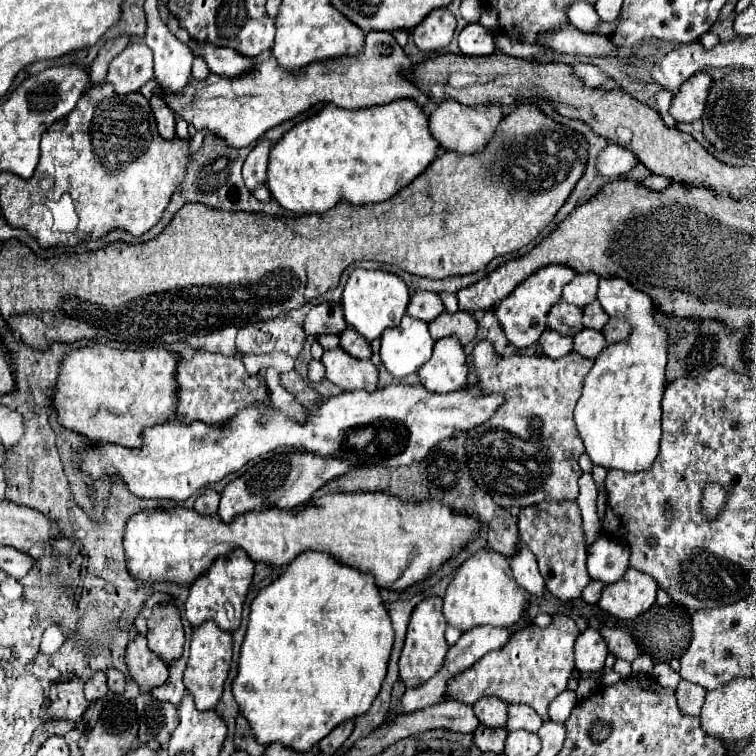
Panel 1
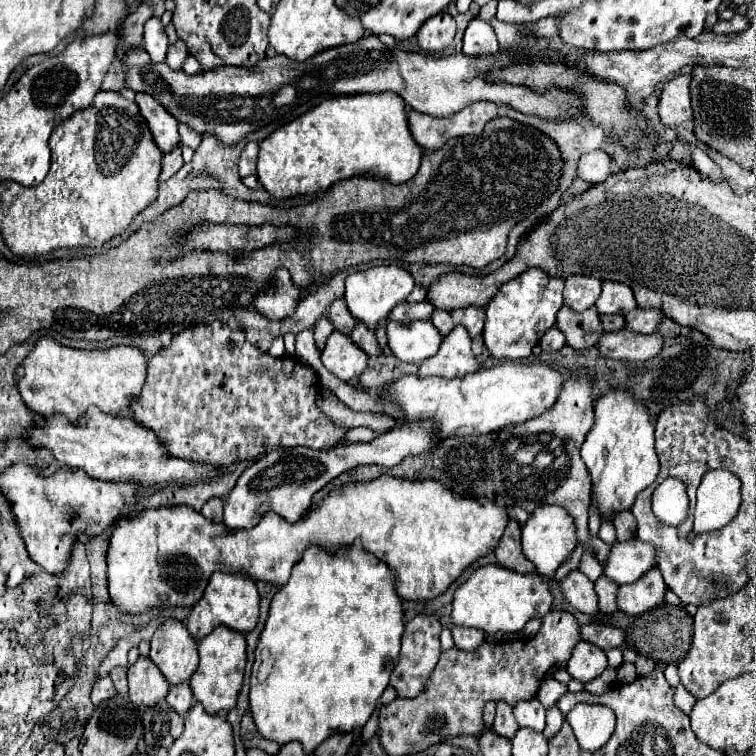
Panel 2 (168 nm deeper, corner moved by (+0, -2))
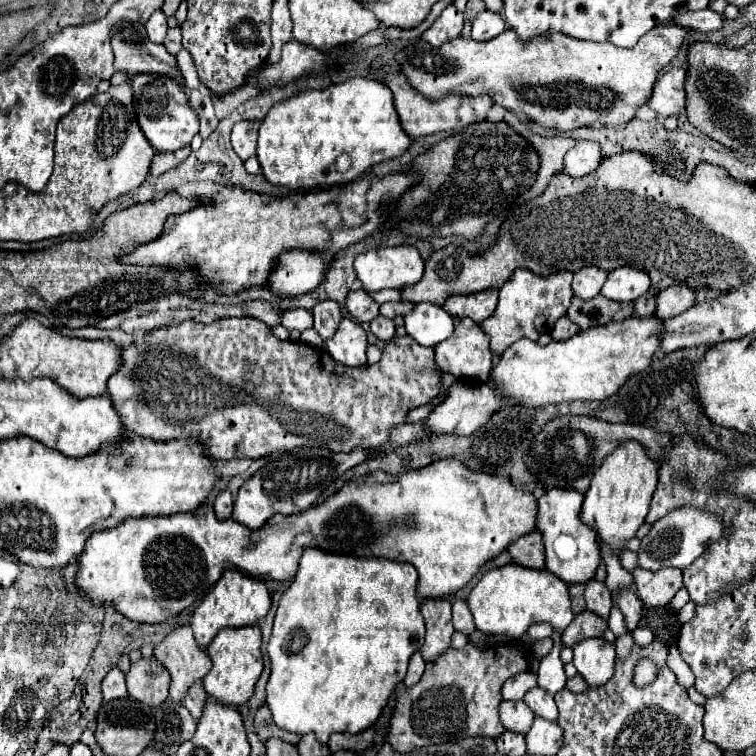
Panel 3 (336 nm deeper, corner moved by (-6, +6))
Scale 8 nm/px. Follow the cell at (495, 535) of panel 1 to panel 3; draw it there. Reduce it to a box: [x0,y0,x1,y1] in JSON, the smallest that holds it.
[508,532,544,568]

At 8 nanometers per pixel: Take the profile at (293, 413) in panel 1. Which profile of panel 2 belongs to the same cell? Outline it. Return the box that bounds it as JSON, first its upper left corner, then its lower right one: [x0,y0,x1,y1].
[348,428,376,442]

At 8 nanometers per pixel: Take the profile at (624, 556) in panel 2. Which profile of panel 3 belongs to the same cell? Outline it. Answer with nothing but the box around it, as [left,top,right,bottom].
[638,508,724,570]

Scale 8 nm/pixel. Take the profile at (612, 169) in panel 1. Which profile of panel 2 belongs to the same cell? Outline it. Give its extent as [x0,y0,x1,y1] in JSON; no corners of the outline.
[578,150,610,184]

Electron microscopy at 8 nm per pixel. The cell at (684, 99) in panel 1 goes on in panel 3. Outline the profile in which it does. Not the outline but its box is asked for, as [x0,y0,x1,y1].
[650,68,686,118]

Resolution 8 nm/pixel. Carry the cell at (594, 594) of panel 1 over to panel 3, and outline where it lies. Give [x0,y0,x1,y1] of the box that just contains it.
[612,588,642,630]

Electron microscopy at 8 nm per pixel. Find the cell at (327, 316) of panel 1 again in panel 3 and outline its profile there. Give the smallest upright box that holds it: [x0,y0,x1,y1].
[344,290,378,324]

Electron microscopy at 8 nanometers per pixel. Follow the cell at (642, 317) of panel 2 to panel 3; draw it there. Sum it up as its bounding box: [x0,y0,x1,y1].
[656,286,694,320]

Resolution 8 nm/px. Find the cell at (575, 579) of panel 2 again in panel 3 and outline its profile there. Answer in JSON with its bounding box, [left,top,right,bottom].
[586,578,612,620]

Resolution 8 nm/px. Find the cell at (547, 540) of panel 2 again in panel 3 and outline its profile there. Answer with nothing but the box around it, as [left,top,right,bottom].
[76,458,601,622]

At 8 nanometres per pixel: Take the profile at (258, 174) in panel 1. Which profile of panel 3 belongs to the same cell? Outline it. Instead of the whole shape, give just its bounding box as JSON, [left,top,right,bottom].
[232,122,260,162]

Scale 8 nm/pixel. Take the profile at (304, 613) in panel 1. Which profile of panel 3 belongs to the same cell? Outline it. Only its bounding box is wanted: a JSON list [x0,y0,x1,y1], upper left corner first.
[266,548,424,744]

